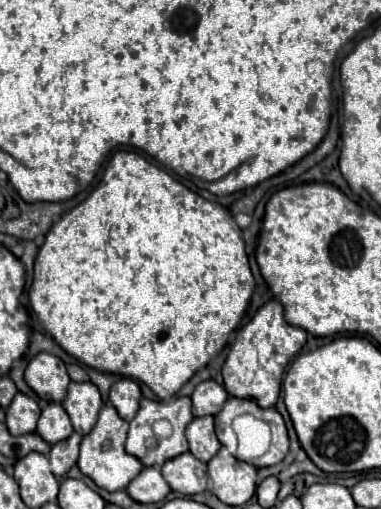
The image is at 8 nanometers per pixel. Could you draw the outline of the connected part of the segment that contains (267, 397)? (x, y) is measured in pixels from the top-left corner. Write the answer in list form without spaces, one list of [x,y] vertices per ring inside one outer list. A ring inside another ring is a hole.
[[[279,301],[265,303],[257,315],[237,331],[235,341],[231,345],[229,357],[223,365],[223,385],[229,397],[251,399],[261,405],[261,409],[275,407],[277,397],[281,393],[281,379],[285,367],[305,345],[307,333],[301,327],[293,327],[283,319],[283,305]]]

